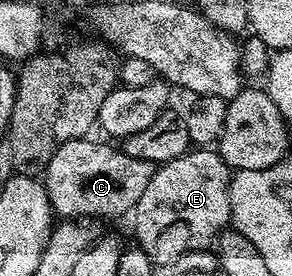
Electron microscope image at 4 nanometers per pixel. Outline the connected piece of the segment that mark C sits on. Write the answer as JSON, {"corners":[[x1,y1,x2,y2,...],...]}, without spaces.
{"corners":[[92,139,70,141,62,145,42,174,52,214,59,219,100,219,130,214,153,179,156,166,145,159,125,155,122,148,102,145]]}

